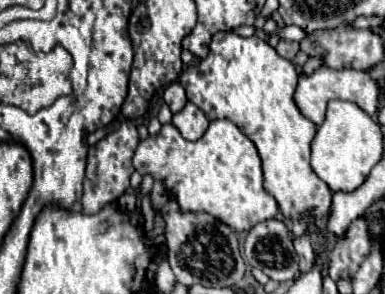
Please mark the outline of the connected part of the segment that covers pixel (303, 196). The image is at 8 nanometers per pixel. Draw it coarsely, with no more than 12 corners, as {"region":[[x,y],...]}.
{"region":[[216,33],[180,75],[256,145],[284,219],[322,219],[298,73],[256,35]]}

